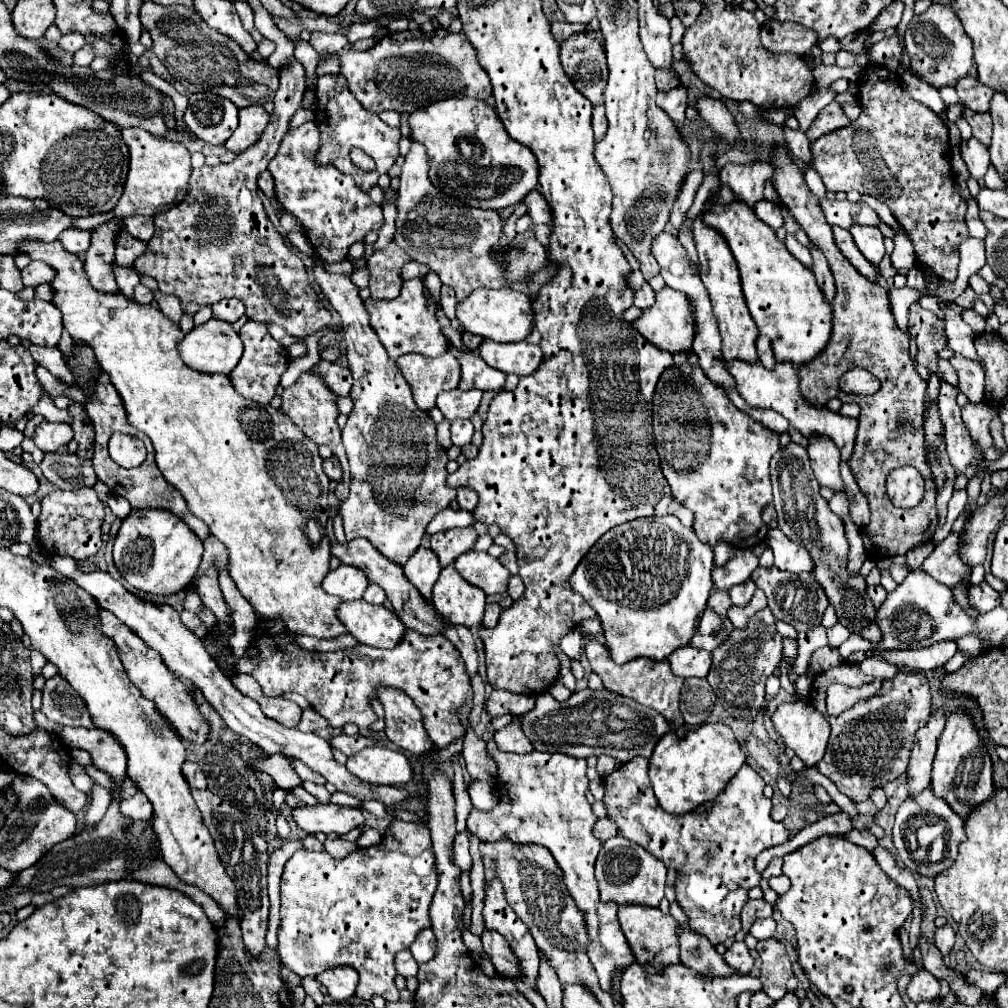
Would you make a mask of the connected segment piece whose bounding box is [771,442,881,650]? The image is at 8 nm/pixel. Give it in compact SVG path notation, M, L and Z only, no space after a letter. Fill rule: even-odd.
M791 442L787 448L779 450L775 456L773 456L773 462L771 462L771 482L773 482L773 504L775 504L775 510L779 514L779 530L789 536L793 542L801 544L809 554L811 554L811 560L813 560L813 576L815 580L823 586L827 598L829 598L829 604L835 608L837 612L837 618L839 622L851 632L851 634L859 634L863 640L875 644L871 650L877 650L877 644L881 640L881 630L875 626L877 624L877 608L875 604L871 602L869 594L867 594L867 582L861 574L849 574L847 572L847 560L849 560L849 542L845 538L845 526L841 522L841 518L837 514L831 512L829 504L821 498L819 494L819 484L817 484L817 478L813 476L813 470L811 470L811 464L809 464L809 456L807 456L807 450L795 442Z

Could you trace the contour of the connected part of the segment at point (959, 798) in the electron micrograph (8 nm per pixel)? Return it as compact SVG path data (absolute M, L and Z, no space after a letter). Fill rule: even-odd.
M957 708L949 718L943 734L939 736L939 748L933 762L931 788L935 796L947 800L947 804L959 814L967 816L977 804L985 802L993 794L993 764L987 748L979 736L975 720L969 710Z

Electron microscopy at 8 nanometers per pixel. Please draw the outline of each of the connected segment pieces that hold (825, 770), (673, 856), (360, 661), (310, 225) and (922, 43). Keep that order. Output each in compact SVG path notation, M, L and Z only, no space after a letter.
M899 670L895 678L883 680L883 688L875 698L857 702L837 718L827 716L831 740L817 770L831 778L851 800L865 800L871 794L871 788L883 786L907 770L915 732L929 720L929 716L929 680L919 670Z
M637 756L621 764L603 780L603 802L607 808L607 818L617 824L619 836L643 846L647 852L663 860L667 868L677 870L677 902L689 918L689 928L693 928L693 932L701 932L713 946L723 944L741 930L741 908L747 902L749 890L761 882L761 874L755 870L755 856L773 844L787 842L789 830L783 822L775 822L771 818L771 798L763 794L765 782L747 762L741 766L737 776L733 776L727 788L721 790L721 796L717 796L717 800L711 800L709 804L695 808L693 812L685 812L685 816L669 816L669 812L665 812L661 804L657 804L657 798L653 796L649 784L647 766L647 758Z
M259 622L253 642L261 648L261 660L253 662L247 656L237 660L229 656L229 670L251 674L265 696L277 698L285 692L305 696L307 702L327 718L331 728L341 728L345 722L355 722L361 730L371 728L377 714L369 706L369 698L375 696L375 686L379 684L401 688L413 698L415 706L421 710L431 742L439 748L461 738L469 728L473 688L465 664L461 664L461 654L445 636L423 636L415 630L407 630L403 642L393 650L357 646L339 652L301 650L291 642L295 636L297 634L285 630L279 622Z
M315 122L289 130L269 164L269 172L275 178L277 200L301 222L315 252L327 262L343 262L347 260L349 246L361 242L369 230L381 228L385 218L381 206L367 192L361 192L349 174L339 172L333 164L317 164L319 140L321 134Z
M931 4L925 14L913 16L909 28L905 32L905 46L911 58L913 72L935 88L943 88L949 84L957 84L965 78L973 66L973 48L969 36L961 28L957 14L943 4Z

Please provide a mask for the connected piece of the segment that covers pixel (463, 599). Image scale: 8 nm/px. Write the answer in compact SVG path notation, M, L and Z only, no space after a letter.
M453 564L441 570L441 576L433 586L431 600L437 612L451 624L461 624L467 628L481 624L481 616L485 612L485 592L465 582Z

